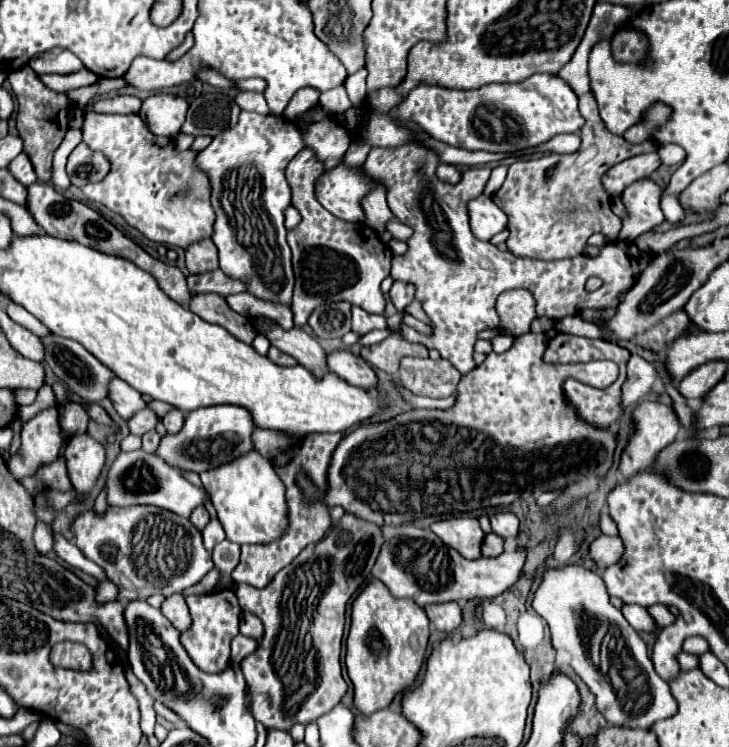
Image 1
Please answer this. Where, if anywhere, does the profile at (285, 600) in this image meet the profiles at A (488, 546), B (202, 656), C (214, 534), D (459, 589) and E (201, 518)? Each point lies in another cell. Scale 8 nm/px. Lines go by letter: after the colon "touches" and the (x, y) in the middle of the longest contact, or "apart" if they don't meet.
A: apart
B: touches (236, 597)
C: apart
D: touches (378, 552)
E: apart

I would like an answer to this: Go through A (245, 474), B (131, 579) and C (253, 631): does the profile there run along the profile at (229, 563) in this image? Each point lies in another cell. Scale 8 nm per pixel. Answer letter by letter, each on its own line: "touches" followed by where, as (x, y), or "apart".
A: touches (232, 541)
B: touches (212, 560)
C: apart

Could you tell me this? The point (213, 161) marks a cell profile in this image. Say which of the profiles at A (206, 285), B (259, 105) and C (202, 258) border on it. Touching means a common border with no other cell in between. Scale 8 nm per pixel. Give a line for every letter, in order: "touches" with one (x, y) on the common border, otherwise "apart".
A: touches (233, 277)
B: touches (257, 112)
C: touches (217, 250)

